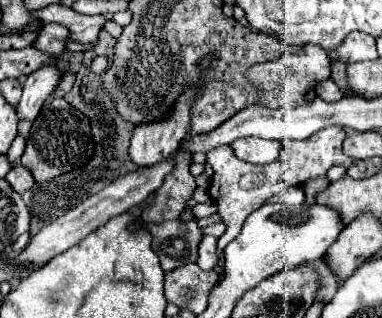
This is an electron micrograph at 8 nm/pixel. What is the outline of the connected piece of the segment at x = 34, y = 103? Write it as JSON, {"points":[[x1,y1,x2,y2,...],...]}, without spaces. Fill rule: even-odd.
{"points":[[57,64,43,66,43,68,35,70,31,76,27,76,21,102,17,104,19,120,23,120,23,118,35,120,43,102,49,96,53,96,53,92,57,90,61,78,63,78,63,70]]}

